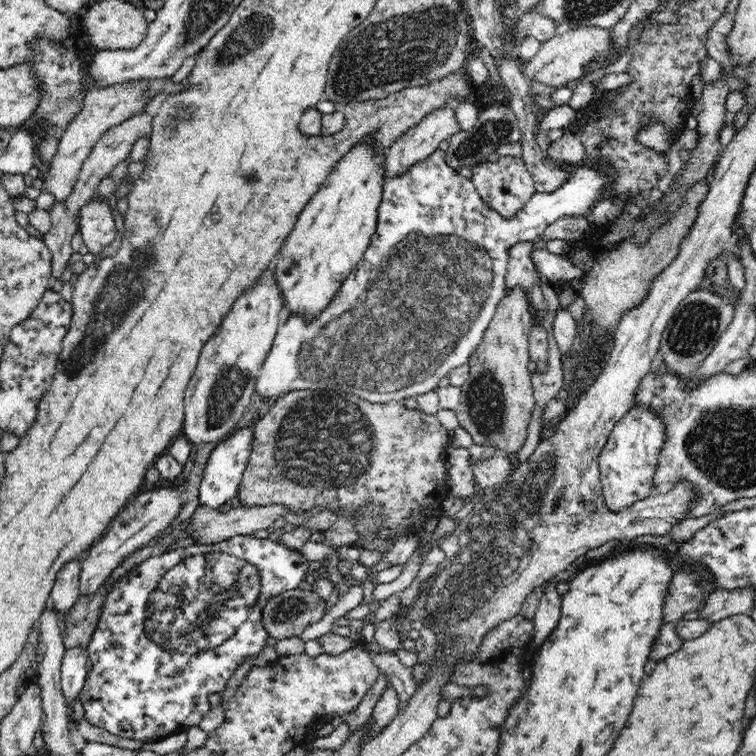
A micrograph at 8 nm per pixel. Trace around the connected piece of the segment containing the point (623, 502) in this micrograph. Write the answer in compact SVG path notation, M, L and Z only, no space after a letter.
M635 400L631 410L614 424L607 444L598 455L602 497L604 505L612 513L619 513L651 496L658 455L664 450L664 444L668 440L663 420L664 417L650 405L640 405Z

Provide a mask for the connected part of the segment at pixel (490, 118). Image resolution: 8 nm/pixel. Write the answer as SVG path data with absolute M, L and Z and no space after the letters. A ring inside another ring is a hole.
M493 104L491 107L479 112L476 124L468 131L458 131L448 138L448 148L445 151L446 164L454 170L461 168L473 168L487 160L488 154L500 148L502 144L510 144L521 140L518 121L513 117L513 113L508 106L499 107Z

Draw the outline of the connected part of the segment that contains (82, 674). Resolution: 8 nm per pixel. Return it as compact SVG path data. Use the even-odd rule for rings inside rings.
M87 646L66 648L61 666L61 687L71 709L72 702L79 696L86 680L88 670L86 662L90 660Z

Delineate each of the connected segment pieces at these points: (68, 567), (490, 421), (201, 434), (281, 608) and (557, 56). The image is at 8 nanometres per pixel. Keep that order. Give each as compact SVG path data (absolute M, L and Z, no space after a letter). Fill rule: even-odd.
M74 559L74 560L68 561L60 569L60 572L58 572L58 574L56 575L54 586L52 587L51 593L49 594L49 600L50 600L50 608L54 609L54 611L58 613L58 618L61 619L61 624L63 624L63 619L71 611L71 608L76 604L78 597L81 595L81 592L79 589L80 573L81 573L81 561Z
M520 288L509 290L496 309L494 318L489 322L481 343L469 358L469 380L461 387L461 402L454 409L459 426L469 432L478 446L492 446L497 454L515 462L529 435L528 425L535 409L532 375L528 369L529 336L535 325L535 316L529 302L528 294Z
M272 265L249 291L234 301L217 333L204 344L183 399L185 420L181 435L194 446L221 439L242 418L282 321L283 307Z
M296 587L272 596L262 613L262 627L274 640L299 636L311 624L318 622L326 610L326 601L316 591Z
M583 27L570 29L562 36L554 36L548 42L541 44L538 54L532 60L522 62L524 76L527 80L538 80L548 86L560 89L568 80L576 80L586 73L590 65L598 68L610 65L622 55L624 48L614 43L612 28Z

